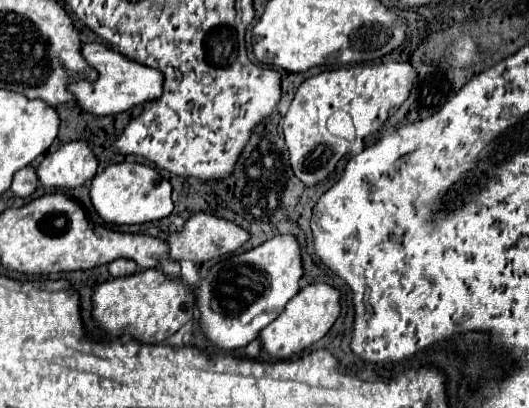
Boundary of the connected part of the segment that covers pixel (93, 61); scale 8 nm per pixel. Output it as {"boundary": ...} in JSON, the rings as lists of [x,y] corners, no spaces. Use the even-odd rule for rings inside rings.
{"boundary":[[[88,43],[82,49],[84,59],[98,71],[98,79],[94,83],[90,81],[78,81],[70,85],[70,93],[76,97],[76,103],[94,115],[118,115],[132,107],[138,107],[148,101],[156,101],[162,97],[162,85],[164,85],[164,73],[142,67],[140,63],[124,57],[112,47],[106,47],[102,43]]]}

